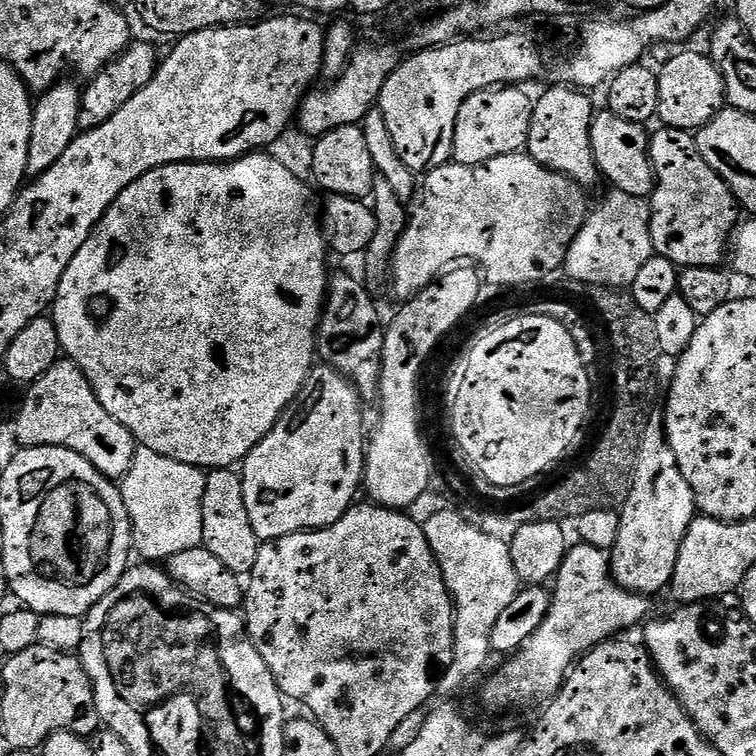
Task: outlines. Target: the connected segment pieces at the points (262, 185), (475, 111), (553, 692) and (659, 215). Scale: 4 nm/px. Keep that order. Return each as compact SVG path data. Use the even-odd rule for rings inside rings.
M264 150L249 152L248 155L242 156L238 160L229 160L227 162L167 164L161 168L150 170L145 176L138 178L130 186L126 186L126 190L122 190L122 194L118 194L118 198L106 210L106 214L100 219L98 226L90 234L90 238L86 238L86 242L82 242L82 250L78 250L78 254L74 254L70 266L66 266L66 274L62 274L62 282L58 286L56 299L52 301L50 309L50 319L58 330L58 342L60 343L61 353L71 360L73 364L79 366L82 374L86 374L86 378L90 382L98 402L102 402L102 406L106 406L106 414L118 418L118 422L122 422L122 426L126 426L126 430L130 430L130 434L136 440L137 445L149 448L166 458L174 458L178 462L189 464L201 470L232 468L246 459L250 454L250 450L254 450L254 446L258 446L258 442L262 442L262 438L266 438L266 434L270 434L270 430L274 430L280 415L300 395L302 386L306 382L308 375L311 374L314 361L318 356L316 351L316 329L320 326L320 313L324 310L324 301L330 279L330 271L328 272L327 268L328 260L324 257L324 248L326 252L324 233L319 227L312 228L312 220L308 217L307 210L304 209L303 198L300 197L300 188L302 188L301 181L292 177L286 168L283 168L279 162L276 162Z
M501 86L470 94L470 98L466 98L466 102L462 102L462 110L458 110L458 118L454 126L451 159L457 164L478 166L490 162L490 158L513 156L514 153L521 151L528 143L532 109L534 107L533 97L528 97L523 92L524 90L520 86Z
M577 543L569 547L564 555L562 566L556 572L554 585L550 595L552 605L538 630L521 648L507 657L508 660L488 680L484 688L484 704L496 712L508 712L511 708L528 708L531 704L543 705L560 693L570 669L585 652L591 652L605 640L619 637L627 628L639 629L649 619L648 600L644 594L627 592L623 586L616 583L610 575L609 553L598 550L589 544Z
M667 126L657 127L657 132L651 133L648 141L648 153L652 159L652 170L656 173L656 186L652 189L650 197L650 238L652 239L652 250L655 255L666 258L671 264L675 264L677 269L706 267L718 268L725 263L726 249L729 247L732 234L736 231L738 221L741 219L742 212L736 202L736 196L730 190L730 186L726 186L726 182L714 170L710 170L710 166L694 151L693 133L684 132L681 128L669 128Z

